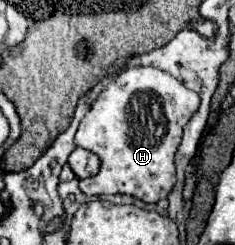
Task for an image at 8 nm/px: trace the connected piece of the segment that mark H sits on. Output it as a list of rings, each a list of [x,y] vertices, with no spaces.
[[[129,67],[107,85],[93,101],[89,113],[81,121],[75,145],[93,151],[101,159],[101,169],[95,177],[81,179],[79,187],[85,195],[131,195],[143,203],[155,203],[167,197],[175,185],[175,151],[181,143],[183,127],[199,107],[199,95],[187,89],[179,79],[155,67]]]

